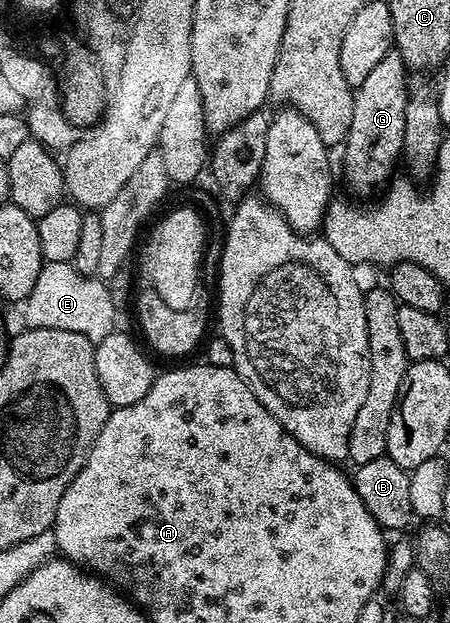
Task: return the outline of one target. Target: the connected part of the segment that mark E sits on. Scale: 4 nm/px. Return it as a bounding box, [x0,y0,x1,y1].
[22,262,117,344]

